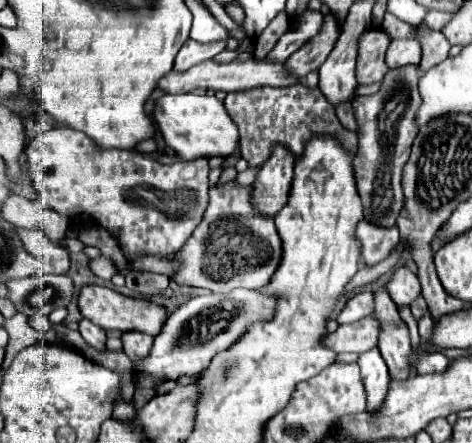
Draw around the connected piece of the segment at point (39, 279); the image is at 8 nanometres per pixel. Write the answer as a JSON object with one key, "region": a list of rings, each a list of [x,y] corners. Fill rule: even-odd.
{"region":[[[42,274],[30,278],[14,278],[4,282],[8,294],[6,298],[14,304],[16,312],[32,318],[38,310],[50,314],[54,308],[68,306],[72,298],[72,280],[64,274]]]}

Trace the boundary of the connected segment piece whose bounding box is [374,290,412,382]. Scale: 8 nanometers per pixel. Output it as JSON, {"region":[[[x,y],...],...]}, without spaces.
{"region":[[[386,290],[376,292],[376,308],[374,314],[382,320],[382,334],[378,350],[388,366],[392,380],[410,378],[410,338],[406,324],[398,318],[398,308],[388,296]]]}

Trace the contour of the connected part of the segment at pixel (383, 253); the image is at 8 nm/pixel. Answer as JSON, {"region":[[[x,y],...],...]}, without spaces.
{"region":[[[366,220],[358,222],[356,234],[358,234],[358,240],[362,242],[362,262],[366,266],[376,266],[378,262],[386,260],[400,240],[396,226],[378,228]]]}

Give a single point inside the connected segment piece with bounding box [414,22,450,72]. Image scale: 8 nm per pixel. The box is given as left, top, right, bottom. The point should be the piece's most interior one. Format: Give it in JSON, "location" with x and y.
{"location":[435,46]}

